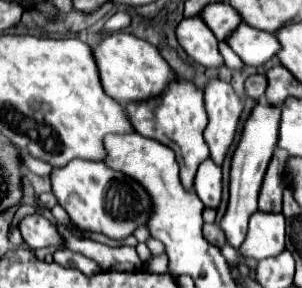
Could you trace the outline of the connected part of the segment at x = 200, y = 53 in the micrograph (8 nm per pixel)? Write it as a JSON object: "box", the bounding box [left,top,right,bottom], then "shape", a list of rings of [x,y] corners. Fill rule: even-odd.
{"box":[176,17,224,69],"shape":[[[200,17],[182,19],[176,35],[184,51],[202,67],[218,69],[220,65],[224,65],[224,59],[218,51],[218,39],[212,35],[212,29],[208,29],[208,25]]]}

